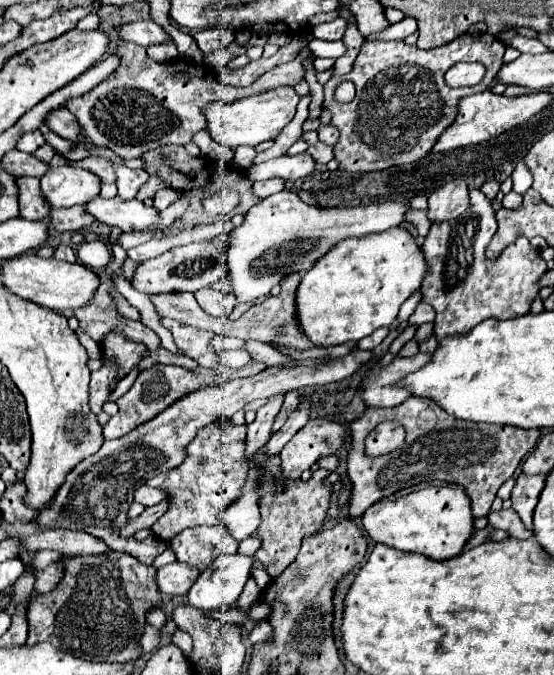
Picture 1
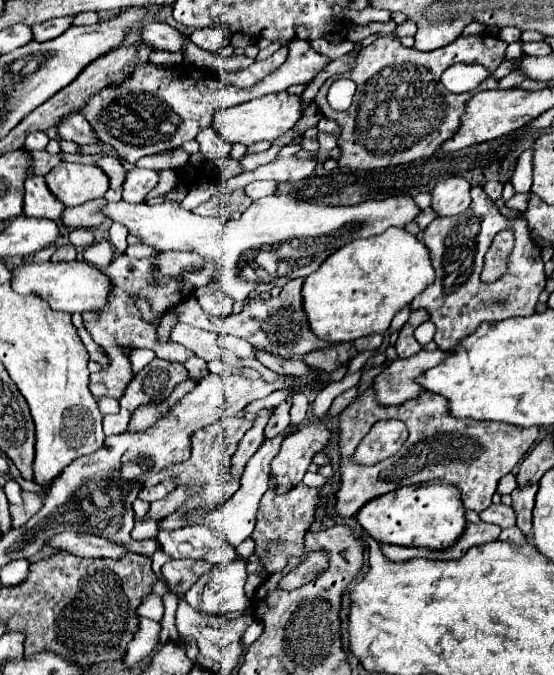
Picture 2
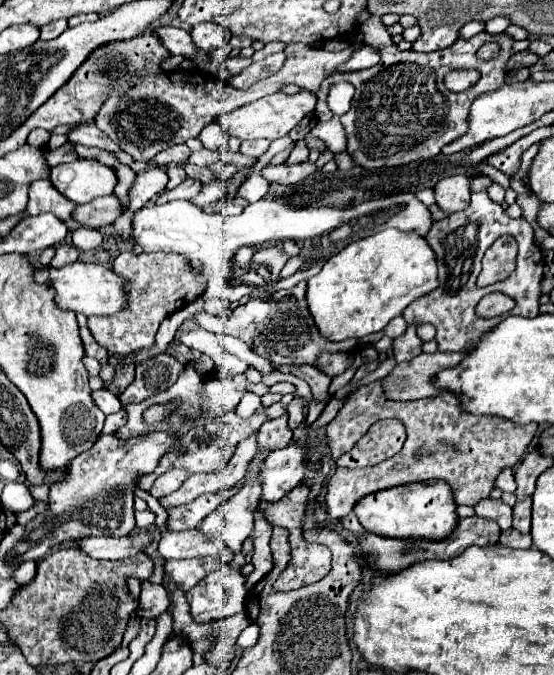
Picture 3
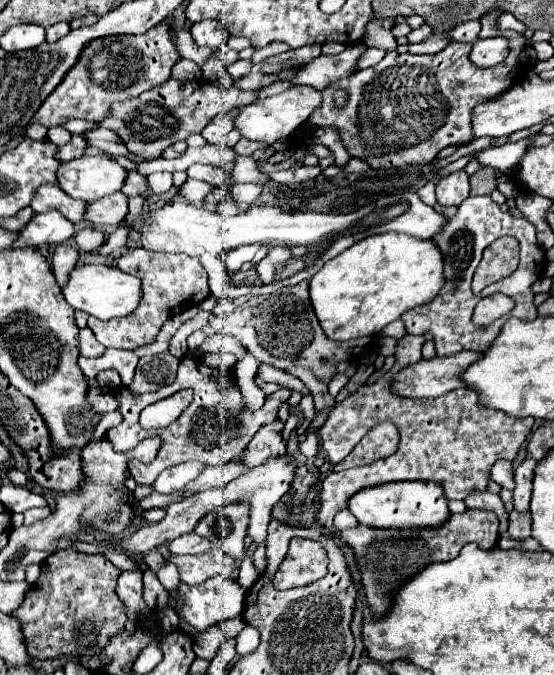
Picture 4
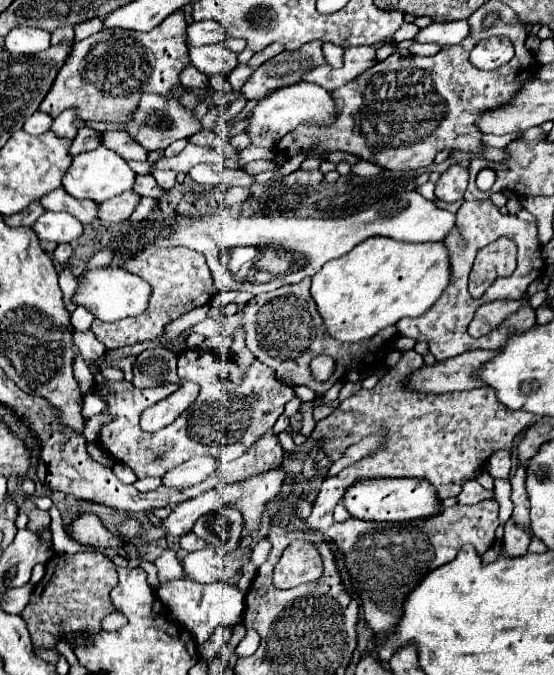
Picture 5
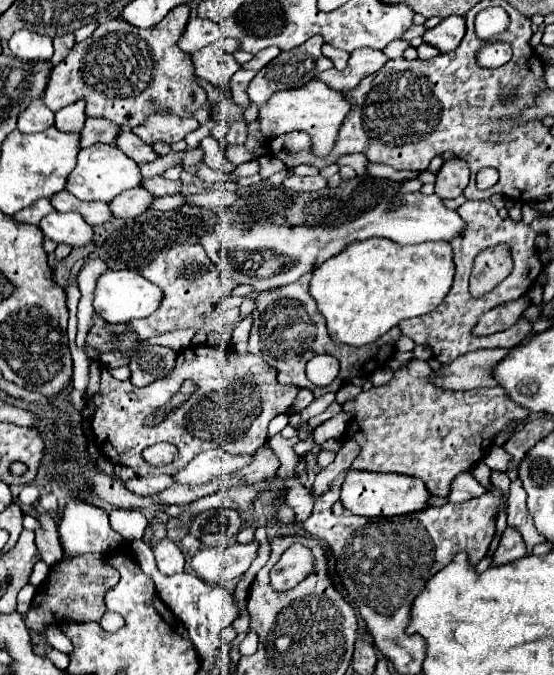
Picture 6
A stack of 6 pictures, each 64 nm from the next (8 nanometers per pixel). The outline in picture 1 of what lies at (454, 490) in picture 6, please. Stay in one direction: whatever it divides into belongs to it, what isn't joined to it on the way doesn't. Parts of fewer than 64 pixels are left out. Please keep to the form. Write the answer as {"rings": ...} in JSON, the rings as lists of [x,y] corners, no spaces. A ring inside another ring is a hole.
{"rings":[[[502,508],[498,512],[490,512],[488,516],[488,524],[492,524],[494,528],[502,528],[502,530],[508,530],[512,536],[520,538],[520,540],[526,540],[532,536],[532,530],[526,530],[522,524],[520,524],[520,518],[516,516],[516,512],[512,508]]]}

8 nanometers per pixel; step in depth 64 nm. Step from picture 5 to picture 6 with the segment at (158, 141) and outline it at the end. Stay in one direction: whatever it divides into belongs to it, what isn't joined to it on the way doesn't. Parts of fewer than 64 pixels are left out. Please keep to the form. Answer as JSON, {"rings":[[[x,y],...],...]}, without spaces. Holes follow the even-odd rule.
{"rings":[[[160,112],[160,116],[152,116],[148,124],[142,124],[132,132],[140,136],[146,144],[154,144],[158,140],[174,144],[184,140],[184,136],[196,128],[198,128],[198,120],[194,118],[176,118],[176,116],[168,116],[166,112]]]}

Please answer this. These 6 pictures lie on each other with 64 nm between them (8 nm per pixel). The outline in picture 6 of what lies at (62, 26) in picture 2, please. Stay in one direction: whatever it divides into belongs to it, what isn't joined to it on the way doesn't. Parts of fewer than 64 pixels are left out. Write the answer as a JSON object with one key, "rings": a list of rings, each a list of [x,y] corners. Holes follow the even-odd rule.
{"rings":[[[56,36],[54,40],[54,56],[52,56],[52,64],[58,64],[62,58],[68,56],[68,52],[74,48],[74,36]]]}

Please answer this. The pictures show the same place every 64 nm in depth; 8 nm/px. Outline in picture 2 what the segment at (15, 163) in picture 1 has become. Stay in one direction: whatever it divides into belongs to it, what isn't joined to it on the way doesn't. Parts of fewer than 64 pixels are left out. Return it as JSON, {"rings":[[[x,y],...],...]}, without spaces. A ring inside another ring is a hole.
{"rings":[[[38,150],[38,152],[30,152],[32,156],[32,166],[34,166],[34,172],[40,174],[40,176],[46,176],[50,172],[50,168],[62,164],[62,154],[50,154],[46,150]]]}

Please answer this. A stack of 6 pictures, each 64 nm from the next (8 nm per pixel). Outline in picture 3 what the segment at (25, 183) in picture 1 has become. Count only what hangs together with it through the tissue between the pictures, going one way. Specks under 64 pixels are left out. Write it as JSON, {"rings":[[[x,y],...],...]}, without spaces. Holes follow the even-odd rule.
{"rings":[[[36,180],[36,184],[32,184],[32,188],[30,188],[30,200],[28,200],[26,210],[30,216],[52,212],[52,214],[60,216],[60,220],[68,222],[68,220],[72,220],[76,202],[64,200],[64,196],[54,188],[54,184],[50,180]]]}

